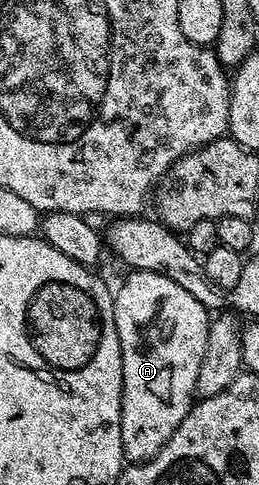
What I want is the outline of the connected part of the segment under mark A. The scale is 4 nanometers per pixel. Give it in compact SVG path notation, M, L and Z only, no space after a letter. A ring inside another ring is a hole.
M129 270L129 274L124 279L124 284L120 288L115 288L112 304L114 305L114 325L118 329L118 341L122 349L122 409L120 410L120 424L122 425L122 449L124 450L125 460L129 464L146 463L160 452L170 441L170 437L182 425L182 421L188 416L188 410L194 406L194 398L197 394L196 382L200 366L204 360L204 354L208 346L206 337L208 336L208 325L210 322L210 312L199 304L190 293L182 289L178 282L170 280L162 272Z

